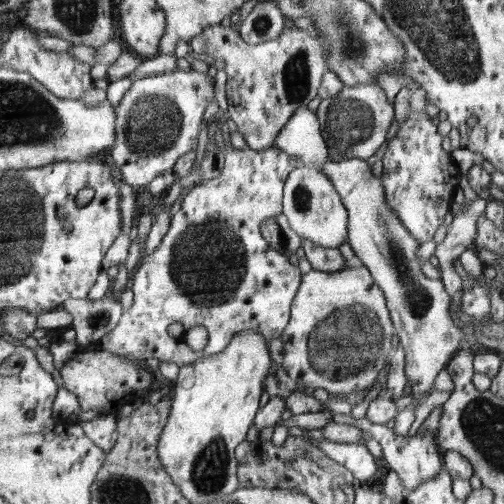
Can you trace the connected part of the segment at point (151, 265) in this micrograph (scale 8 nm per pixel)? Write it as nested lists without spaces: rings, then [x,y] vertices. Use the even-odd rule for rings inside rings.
[[[226,144],[225,147],[227,148],[228,155],[223,172],[217,178],[203,181],[201,184],[194,186],[187,192],[183,198],[180,210],[173,215],[169,232],[164,236],[162,243],[157,247],[155,252],[147,254],[142,258],[141,264],[138,267],[139,269],[129,283],[134,294],[134,303],[129,310],[124,310],[124,314],[122,315],[119,324],[111,330],[110,334],[107,334],[102,339],[101,343],[98,344],[105,352],[113,352],[115,355],[128,359],[135,359],[137,361],[149,360],[149,358],[153,357],[157,358],[159,362],[176,362],[181,367],[188,362],[200,360],[201,357],[221,354],[223,350],[228,349],[232,344],[233,338],[235,338],[237,334],[247,331],[259,332],[259,334],[263,334],[268,340],[273,340],[280,338],[285,333],[285,329],[292,320],[292,305],[300,290],[304,275],[299,272],[297,266],[289,262],[288,257],[277,252],[277,250],[269,244],[268,239],[264,237],[262,225],[269,218],[284,213],[284,188],[286,182],[293,170],[301,165],[297,163],[295,157],[287,154],[283,149],[278,149],[276,146],[261,151],[253,150],[251,148],[247,150],[232,150],[232,148],[226,146]],[[175,322],[181,323],[185,330],[194,327],[195,325],[206,326],[210,333],[207,347],[204,350],[195,352],[186,346],[181,338],[171,338],[171,336],[169,336],[169,326],[175,324]]]

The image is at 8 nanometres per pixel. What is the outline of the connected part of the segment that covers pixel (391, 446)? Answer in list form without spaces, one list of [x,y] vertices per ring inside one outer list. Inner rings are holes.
[[[369,418],[357,419],[355,420],[356,424],[359,428],[362,428],[363,431],[369,432],[370,437],[379,443],[381,446],[382,457],[387,462],[387,466],[389,466],[391,471],[395,471],[398,479],[400,480],[400,484],[403,486],[403,494],[407,494],[409,491],[412,491],[418,484],[424,483],[426,480],[432,479],[435,474],[438,473],[438,470],[443,466],[442,462],[442,452],[439,449],[439,446],[436,444],[435,440],[435,431],[431,431],[426,433],[425,431],[420,431],[413,436],[399,436],[395,435],[391,428],[387,428],[385,424],[373,424],[369,421]]]

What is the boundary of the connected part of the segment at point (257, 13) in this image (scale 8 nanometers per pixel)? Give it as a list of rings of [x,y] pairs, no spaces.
[[[273,1],[258,3],[241,22],[240,36],[249,44],[275,40],[286,29],[281,8]]]

